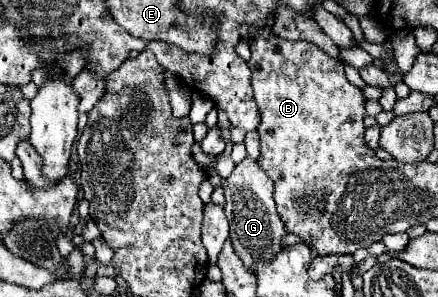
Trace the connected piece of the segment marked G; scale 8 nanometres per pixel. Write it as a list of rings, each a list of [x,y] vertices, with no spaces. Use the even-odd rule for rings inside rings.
[[[246,155],[240,163],[236,163],[228,179],[222,179],[212,169],[208,169],[206,175],[214,187],[218,185],[224,187],[224,195],[226,195],[224,211],[230,221],[230,239],[232,239],[234,251],[246,265],[252,265],[252,261],[258,261],[260,257],[272,257],[276,249],[282,249],[282,237],[286,235],[286,229],[284,229],[284,223],[280,223],[280,217],[276,213],[276,205],[272,197],[274,183],[272,179],[268,179],[268,175],[262,171],[262,167],[254,159]]]

